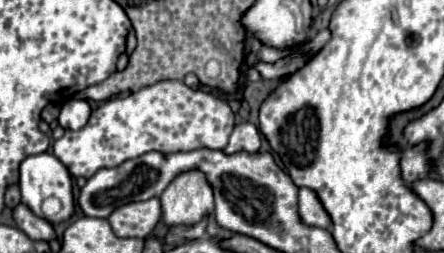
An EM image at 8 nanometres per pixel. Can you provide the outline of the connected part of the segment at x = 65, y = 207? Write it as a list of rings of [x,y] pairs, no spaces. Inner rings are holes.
[[[50,153],[30,155],[20,163],[20,191],[22,203],[28,205],[38,217],[44,217],[40,209],[44,199],[60,199],[62,209],[54,217],[50,217],[50,223],[66,221],[74,211],[70,173]]]

